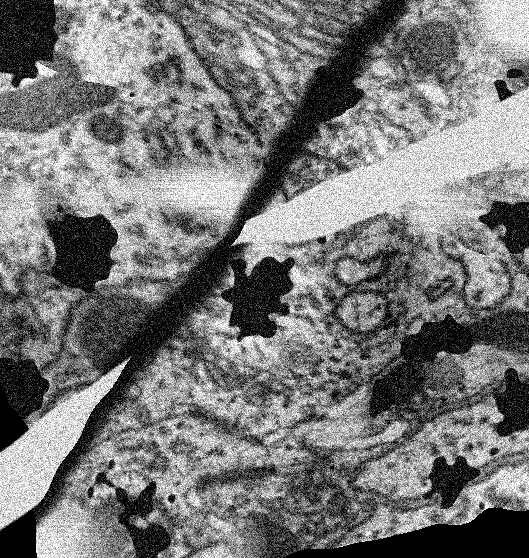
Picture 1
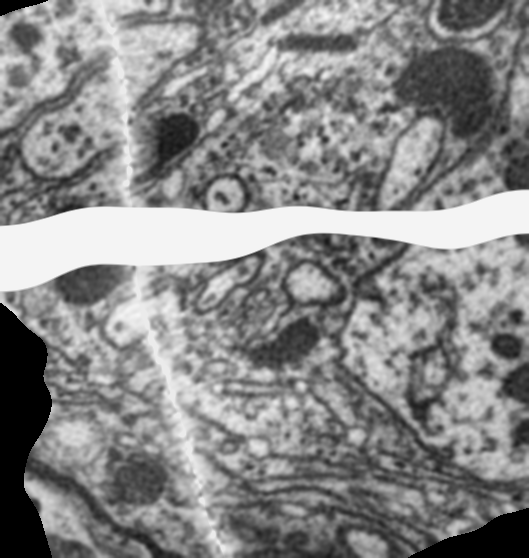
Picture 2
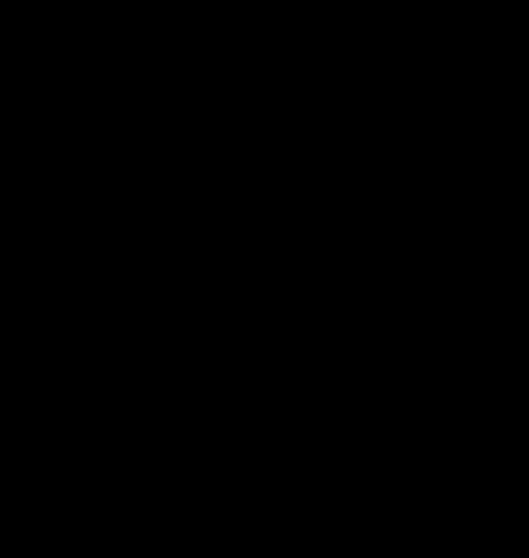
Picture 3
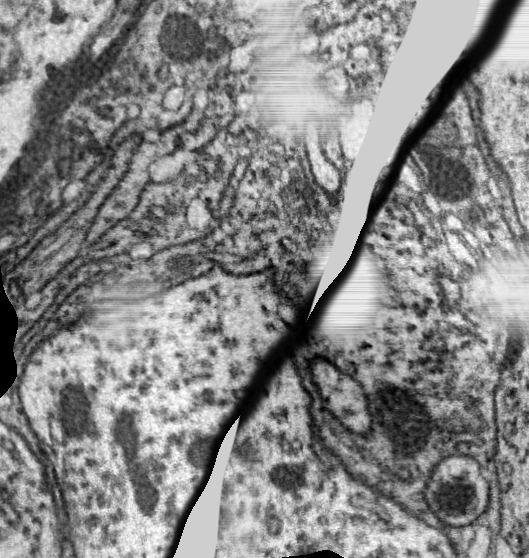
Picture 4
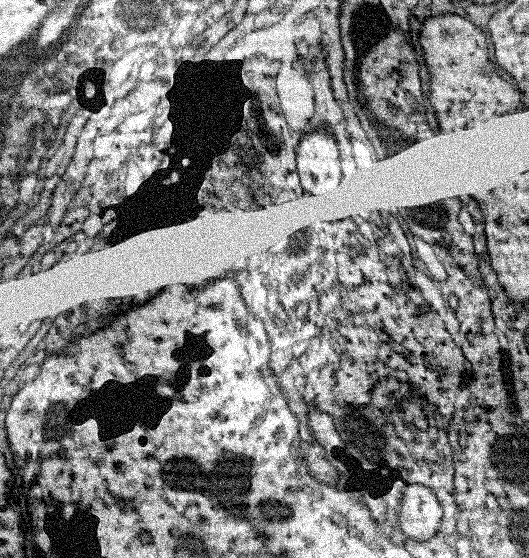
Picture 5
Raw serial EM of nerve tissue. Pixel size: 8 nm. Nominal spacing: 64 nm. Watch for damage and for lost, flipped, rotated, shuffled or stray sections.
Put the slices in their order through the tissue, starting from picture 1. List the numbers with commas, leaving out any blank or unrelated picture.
1, 2, 4, 5

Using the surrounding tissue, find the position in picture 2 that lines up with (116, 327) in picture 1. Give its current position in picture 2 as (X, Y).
(478, 103)

